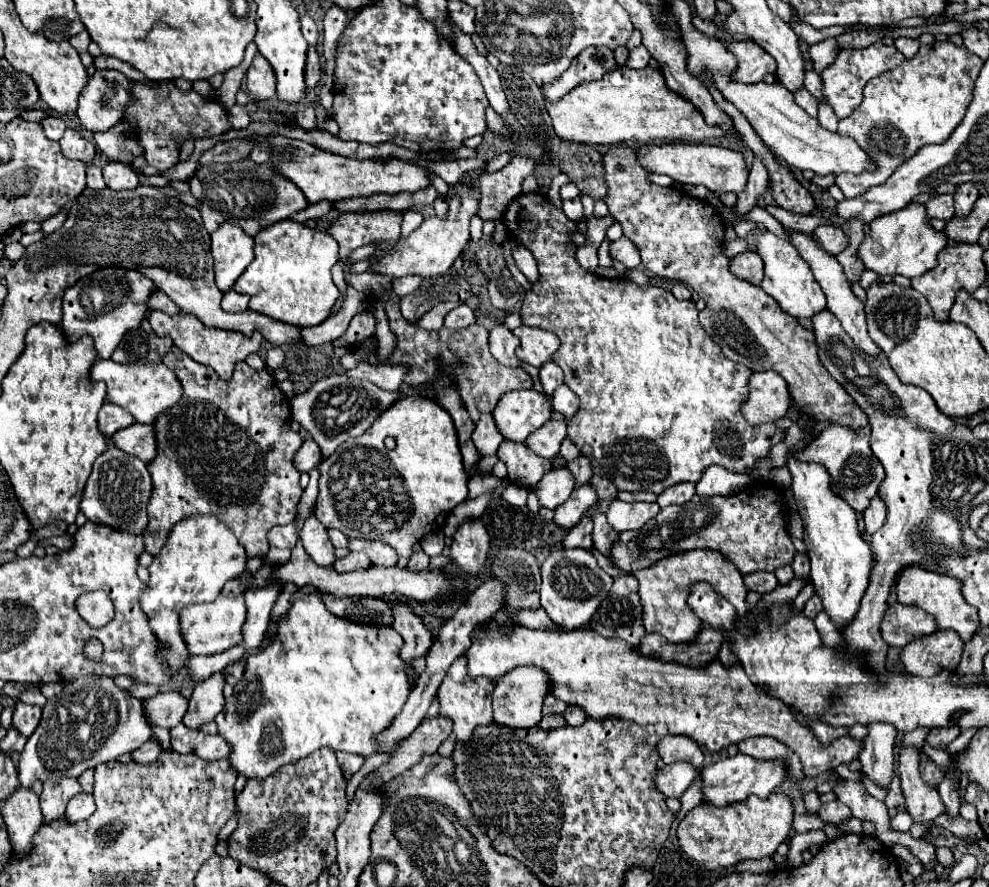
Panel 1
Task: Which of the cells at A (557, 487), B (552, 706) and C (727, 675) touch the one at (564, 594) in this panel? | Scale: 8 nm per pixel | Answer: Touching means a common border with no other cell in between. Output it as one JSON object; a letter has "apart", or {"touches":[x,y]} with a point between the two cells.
{"A":"apart","B":"apart","C":{"touches":[574,629]}}

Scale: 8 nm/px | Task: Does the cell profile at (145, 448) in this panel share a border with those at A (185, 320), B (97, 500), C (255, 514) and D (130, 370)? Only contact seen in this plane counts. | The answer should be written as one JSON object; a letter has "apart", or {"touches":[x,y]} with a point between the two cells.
{"A":"apart","B":{"touches":[129,454]},"C":{"touches":[156,445]},"D":{"touches":[144,423]}}

